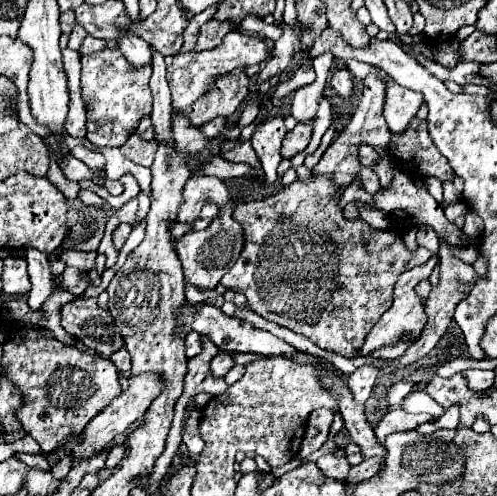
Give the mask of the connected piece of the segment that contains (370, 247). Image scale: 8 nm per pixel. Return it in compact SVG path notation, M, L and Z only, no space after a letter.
M310 177L306 181L294 181L268 199L242 201L234 219L244 227L246 247L220 283L244 293L250 309L266 321L288 327L326 351L354 359L358 357L356 351L364 345L368 331L392 305L392 287L396 285L396 279L404 271L426 263L432 253L426 247L408 251L402 237L396 237L390 231L372 231L362 219L344 219L344 209L338 201L346 187L348 185L338 187L330 177Z

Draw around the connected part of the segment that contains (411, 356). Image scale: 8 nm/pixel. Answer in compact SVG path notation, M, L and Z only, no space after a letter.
M440 239L440 251L438 251L438 255L440 255L440 281L438 281L438 287L434 287L434 289L430 291L430 297L428 297L428 301L426 301L428 323L426 323L426 327L424 327L420 339L418 339L414 345L410 345L402 357L398 357L398 359L390 361L388 365L384 365L384 367L380 369L382 373L394 373L394 371L406 369L408 365L412 365L412 363L416 363L418 359L426 357L426 355L436 347L438 339L444 335L446 327L450 325L450 321L452 321L452 317L454 317L454 309L456 309L456 305L460 303L460 299L464 299L464 295L468 295L468 285L474 283L476 273L474 273L472 265L468 265L468 263L460 261L458 257L454 257L452 249L444 243L444 239Z

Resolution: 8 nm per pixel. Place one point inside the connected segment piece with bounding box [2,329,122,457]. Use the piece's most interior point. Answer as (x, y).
(63, 388)

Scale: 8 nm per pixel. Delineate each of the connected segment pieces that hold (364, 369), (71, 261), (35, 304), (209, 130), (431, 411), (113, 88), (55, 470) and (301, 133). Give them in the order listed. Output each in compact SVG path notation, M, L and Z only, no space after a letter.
M362 365L352 375L348 375L348 387L356 403L366 403L376 377L378 377L378 367L374 365Z
M66 251L60 261L64 261L66 265L72 265L84 273L90 273L96 267L96 257L98 253L80 253L80 251Z
M26 249L26 261L32 291L28 295L28 305L30 309L40 309L42 303L56 291L50 275L50 265L48 265L48 254L37 249Z
M212 119L212 123L204 123L204 127L200 127L200 129L204 131L206 139L216 139L216 137L220 137L228 129L228 121Z
M412 391L404 399L402 408L408 413L428 413L432 417L436 417L436 415L440 415L444 411L442 407L436 409L436 401L432 401L430 395L424 393L424 391Z
M104 49L82 55L80 95L86 105L88 141L98 147L122 147L130 133L138 129L142 117L152 113L150 81L152 67L132 67L118 49Z
M69 457L63 458L58 464L52 467L52 474L56 479L64 479L72 468L72 460Z
M314 121L298 123L294 127L294 131L286 133L286 137L282 141L282 149L280 149L282 159L292 159L296 153L300 153L300 151L304 151L308 147L310 135L312 135L312 125L314 125Z

